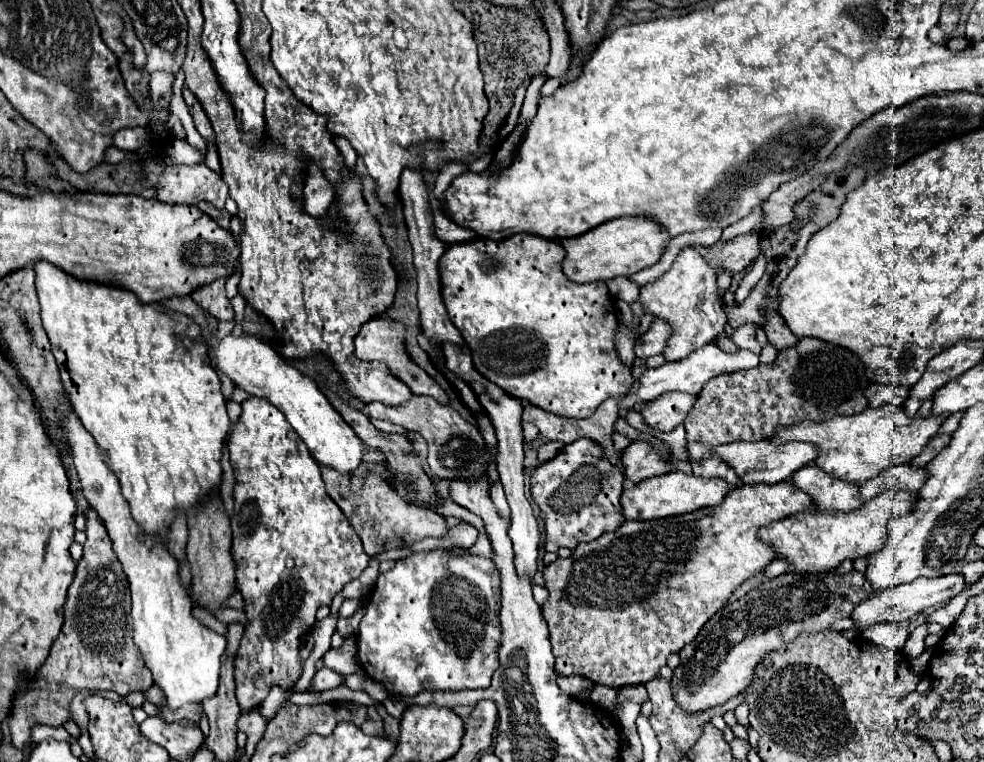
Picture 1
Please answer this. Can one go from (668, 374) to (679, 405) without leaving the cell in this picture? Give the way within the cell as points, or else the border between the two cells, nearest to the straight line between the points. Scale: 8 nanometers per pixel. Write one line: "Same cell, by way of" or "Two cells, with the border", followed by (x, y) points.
Two cells, with the border (647, 403), (651, 402), (652, 400), (658, 399), (662, 394), (666, 394), (666, 392), (678, 391), (697, 395)

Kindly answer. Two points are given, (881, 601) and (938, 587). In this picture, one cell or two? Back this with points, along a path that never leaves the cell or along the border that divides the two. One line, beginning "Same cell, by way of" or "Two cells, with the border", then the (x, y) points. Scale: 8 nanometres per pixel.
Same cell, by way of (909, 596)

